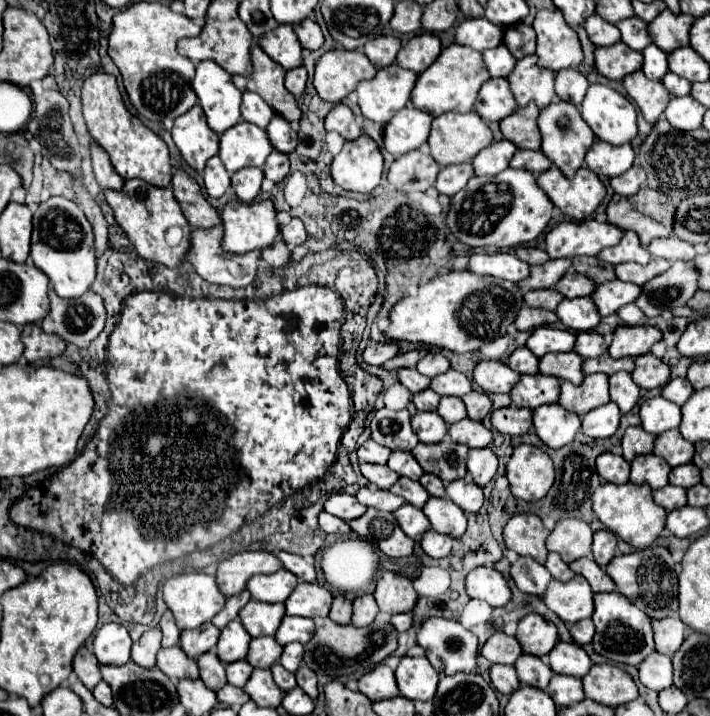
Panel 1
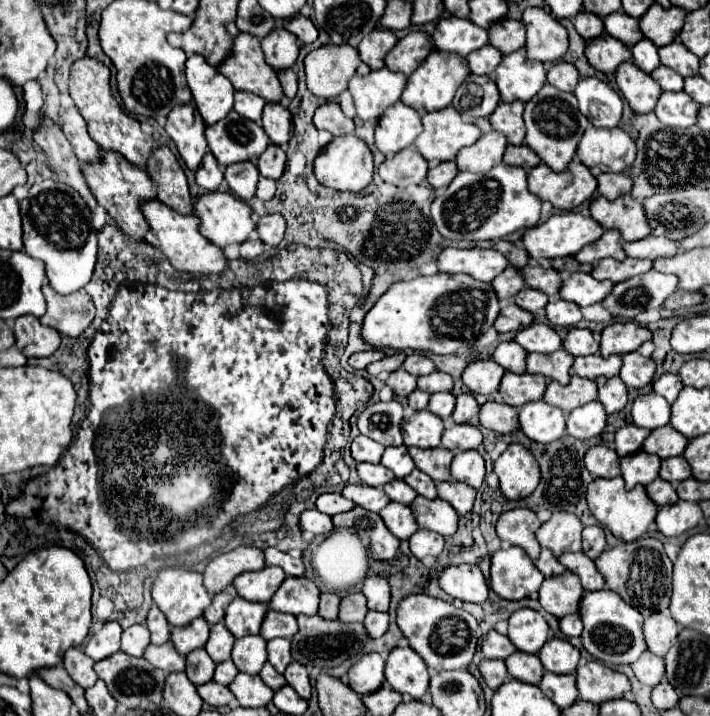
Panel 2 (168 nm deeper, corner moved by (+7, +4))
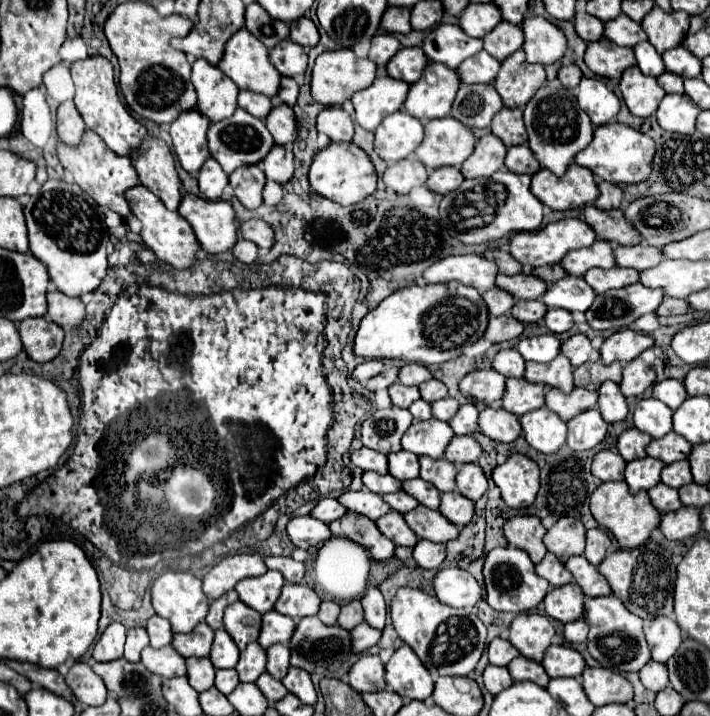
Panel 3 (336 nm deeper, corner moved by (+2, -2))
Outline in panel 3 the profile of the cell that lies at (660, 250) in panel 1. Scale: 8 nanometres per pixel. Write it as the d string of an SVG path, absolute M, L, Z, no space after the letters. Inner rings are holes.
M615 245L615 259L617 259L617 267L631 267L637 271L645 271L649 267L659 265L665 257L659 247L651 247L651 245L649 247Z

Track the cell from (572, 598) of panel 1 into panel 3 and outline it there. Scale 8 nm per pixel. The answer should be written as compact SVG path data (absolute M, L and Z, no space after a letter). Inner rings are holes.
M577 583L553 587L545 595L545 613L561 623L571 623L583 615L583 591Z

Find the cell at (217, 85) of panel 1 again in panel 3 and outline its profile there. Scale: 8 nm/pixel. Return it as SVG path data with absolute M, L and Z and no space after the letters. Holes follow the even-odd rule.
M197 59L193 63L191 81L197 91L199 111L209 117L211 123L219 123L233 115L237 109L239 89L223 71L203 59Z

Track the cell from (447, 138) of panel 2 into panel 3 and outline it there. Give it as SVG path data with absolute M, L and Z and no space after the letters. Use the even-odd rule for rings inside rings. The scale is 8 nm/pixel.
M445 117L445 119L435 119L429 121L425 125L425 139L419 145L419 149L415 151L417 159L427 167L427 169L437 169L437 167L445 167L445 165L453 165L459 167L459 161L465 161L467 155L473 153L475 149L475 135L469 127L463 127L459 121L455 121L453 117Z

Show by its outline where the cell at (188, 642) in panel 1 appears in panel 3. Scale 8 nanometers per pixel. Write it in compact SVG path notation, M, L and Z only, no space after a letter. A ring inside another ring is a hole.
M199 623L191 633L187 635L175 635L173 637L173 647L181 657L207 657L211 651L213 643L213 629L207 623Z

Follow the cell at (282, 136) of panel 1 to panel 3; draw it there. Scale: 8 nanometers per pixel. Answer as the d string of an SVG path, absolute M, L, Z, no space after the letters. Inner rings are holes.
M281 103L273 107L271 113L265 117L265 125L277 145L289 145L297 139L297 121L289 105Z

